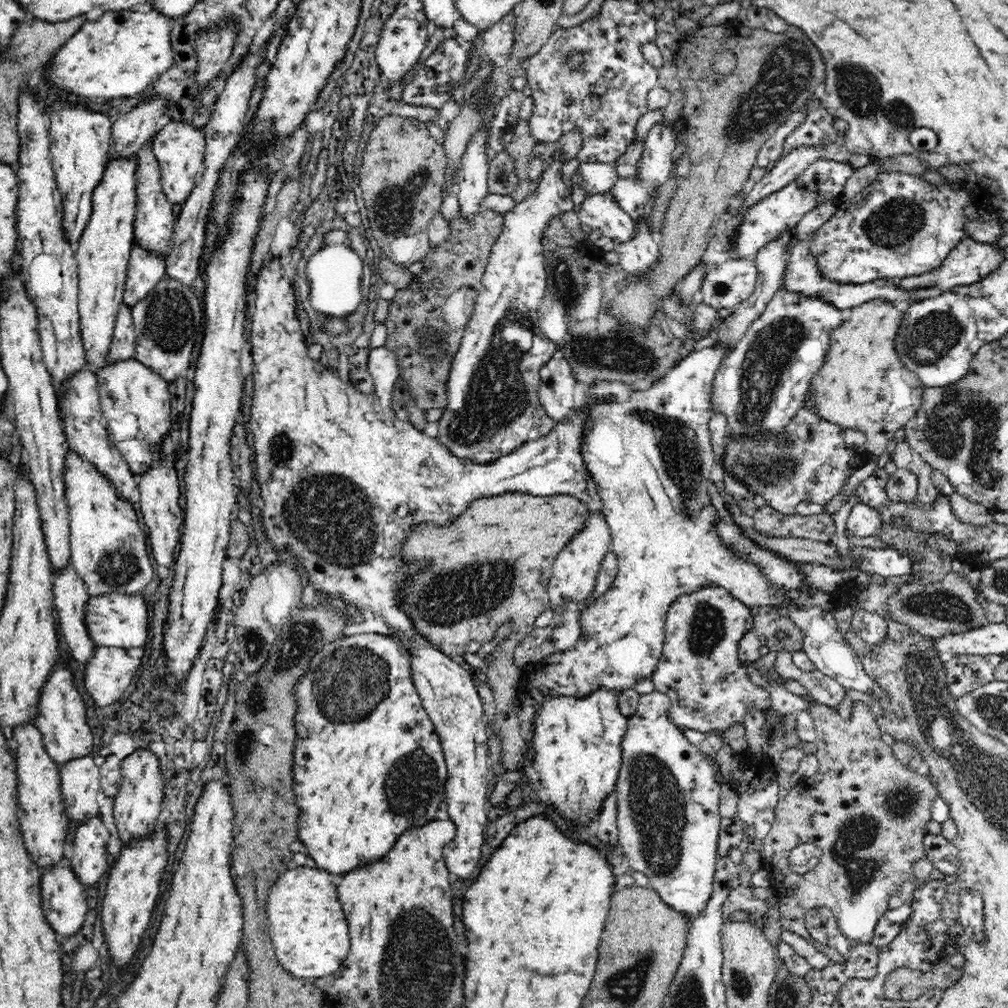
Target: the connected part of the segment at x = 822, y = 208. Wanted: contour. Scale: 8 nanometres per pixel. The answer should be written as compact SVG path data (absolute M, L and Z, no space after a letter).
M825 201L818 204L818 206L814 207L814 210L810 210L810 212L806 213L800 219L794 232L796 240L794 240L786 258L786 276L784 276L784 286L782 286L782 288L786 289L786 291L802 293L811 298L820 298L840 311L848 308L854 309L855 307L861 306L861 304L878 299L892 302L896 300L914 302L925 299L924 295L918 295L918 293L916 293L915 298L914 294L910 293L910 290L898 289L895 280L887 278L876 279L864 284L844 285L820 275L820 272L818 272L818 263L814 261L814 257L810 254L810 236L814 234L822 224L828 222L828 219L836 212L837 207L837 201Z

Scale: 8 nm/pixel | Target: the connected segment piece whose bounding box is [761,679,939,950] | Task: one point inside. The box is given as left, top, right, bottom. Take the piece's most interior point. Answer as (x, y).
(867, 811)

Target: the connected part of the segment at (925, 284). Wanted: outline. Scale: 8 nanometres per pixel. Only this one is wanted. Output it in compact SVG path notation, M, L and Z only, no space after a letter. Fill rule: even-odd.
M972 237L963 238L951 251L946 260L934 268L934 270L926 271L922 276L912 275L912 278L898 279L900 286L904 288L932 288L932 286L940 286L942 291L953 289L955 286L966 286L970 283L978 282L979 279L986 278L986 275L994 271L996 267L1002 263L1004 251L1002 247L995 243L982 243L974 241Z

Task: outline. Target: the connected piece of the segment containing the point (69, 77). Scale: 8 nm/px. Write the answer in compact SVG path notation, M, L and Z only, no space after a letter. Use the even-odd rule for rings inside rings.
M156 10L152 12L106 12L96 22L86 22L80 32L76 32L66 44L63 44L56 52L54 66L50 70L50 78L56 86L60 86L65 92L72 92L78 96L90 96L90 98L120 98L122 96L134 96L152 86L160 74L166 72L174 64L174 51L170 43L172 32L172 20L162 18Z

